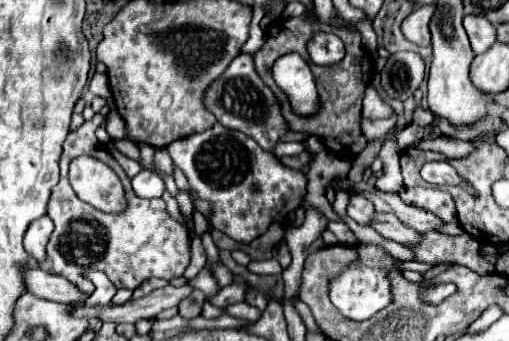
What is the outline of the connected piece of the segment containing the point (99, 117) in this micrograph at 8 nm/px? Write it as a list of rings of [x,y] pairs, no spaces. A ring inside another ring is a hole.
[[[96,114],[90,122],[84,122],[76,132],[70,132],[64,142],[64,152],[60,160],[60,182],[54,186],[48,202],[48,216],[54,220],[56,230],[48,242],[46,260],[40,264],[40,270],[64,276],[86,294],[94,292],[94,284],[82,276],[82,272],[88,268],[98,268],[106,272],[106,276],[112,280],[116,288],[136,290],[148,278],[172,280],[176,276],[182,276],[192,256],[186,226],[168,214],[164,200],[138,198],[122,166],[106,152],[104,144],[96,138],[96,128],[105,122],[106,117],[107,114]],[[82,154],[102,158],[102,162],[112,162],[112,170],[116,170],[116,174],[122,178],[126,190],[128,198],[126,212],[104,214],[88,206],[86,202],[78,200],[68,182],[68,164],[72,162],[72,158]]]

